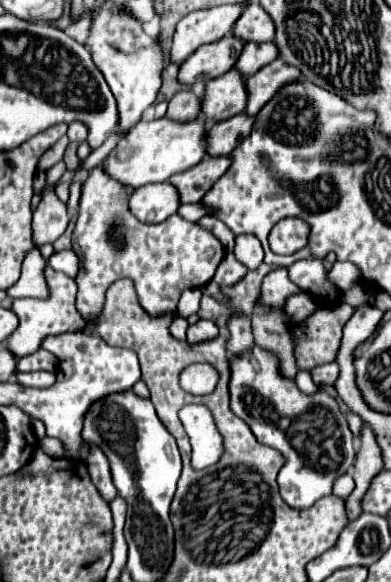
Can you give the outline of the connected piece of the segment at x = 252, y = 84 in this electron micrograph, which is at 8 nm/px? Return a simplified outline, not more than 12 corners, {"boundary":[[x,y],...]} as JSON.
{"boundary":[[275,59],[247,79],[247,115],[257,115],[285,83],[303,79]]}

